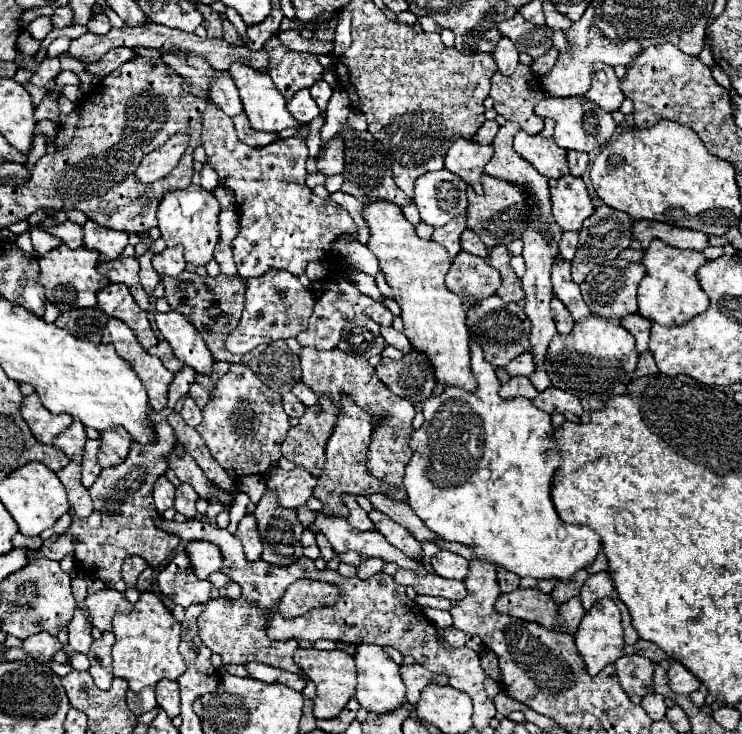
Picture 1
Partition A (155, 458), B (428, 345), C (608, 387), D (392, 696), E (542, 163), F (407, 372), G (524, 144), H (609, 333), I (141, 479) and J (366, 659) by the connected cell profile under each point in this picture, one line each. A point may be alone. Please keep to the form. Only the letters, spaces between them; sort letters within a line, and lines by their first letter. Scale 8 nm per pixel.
A I
B
C H
D J
E G
F

